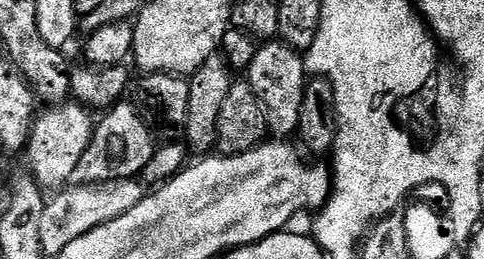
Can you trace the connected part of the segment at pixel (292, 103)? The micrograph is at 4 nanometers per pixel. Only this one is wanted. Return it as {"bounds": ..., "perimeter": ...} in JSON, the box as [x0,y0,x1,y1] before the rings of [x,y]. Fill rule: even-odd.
{"bounds":[246,40,306,140],"perimeter":[[[269,40],[257,49],[246,71],[246,81],[254,88],[264,110],[268,134],[280,140],[293,137],[298,128],[298,112],[302,112],[302,96],[306,85],[304,60],[299,50],[279,40]]]}

